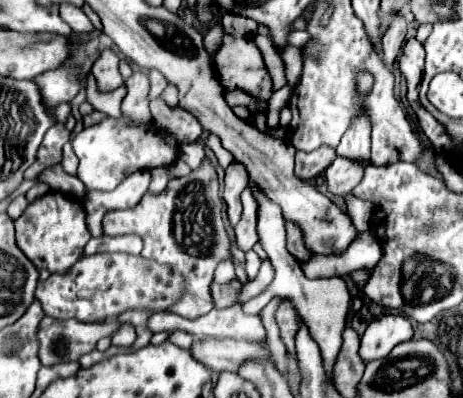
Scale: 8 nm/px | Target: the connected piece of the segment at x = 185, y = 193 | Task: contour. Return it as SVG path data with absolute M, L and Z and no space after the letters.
M205 162L199 170L193 170L189 176L173 178L169 180L167 188L159 194L145 192L141 202L135 208L129 210L111 210L103 216L103 230L107 236L121 236L121 234L137 234L143 240L143 256L149 260L155 260L159 264L169 264L171 268L179 270L181 276L185 278L185 290L181 298L167 308L167 312L179 314L187 320L199 318L207 312L213 310L211 294L209 294L209 282L213 280L213 270L223 258L231 258L229 252L229 238L225 234L223 226L223 216L221 216L223 204L219 198L219 184L217 184L217 174L209 162Z

